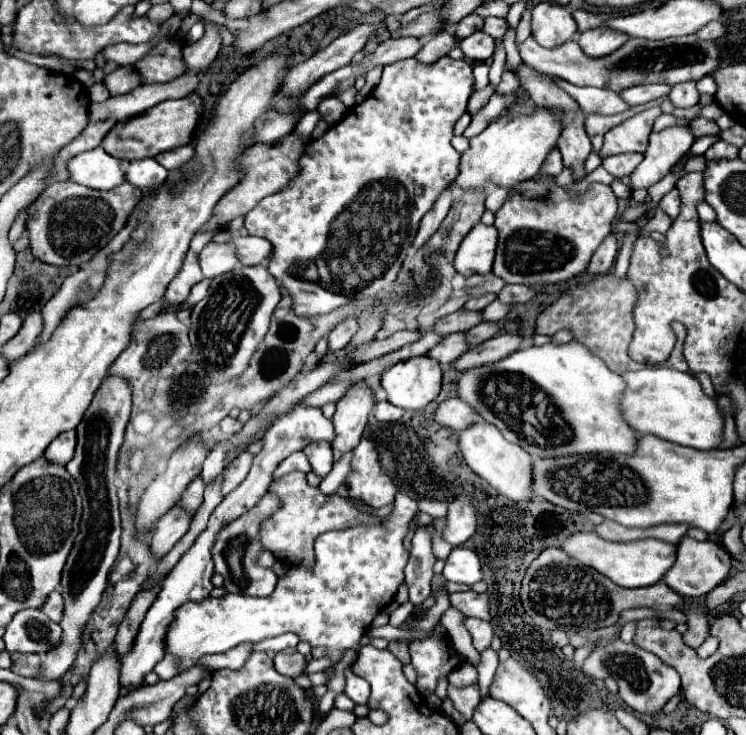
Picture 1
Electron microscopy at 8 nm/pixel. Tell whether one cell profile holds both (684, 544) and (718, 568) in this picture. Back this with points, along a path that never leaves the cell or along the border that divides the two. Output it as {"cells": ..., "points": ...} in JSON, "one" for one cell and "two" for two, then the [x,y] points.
{"cells":"one","points":[[701,552]]}

